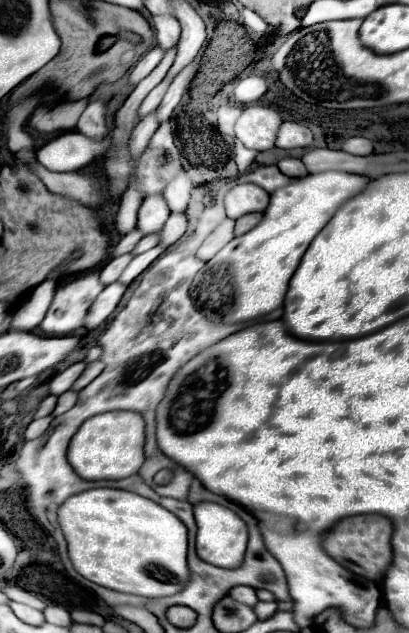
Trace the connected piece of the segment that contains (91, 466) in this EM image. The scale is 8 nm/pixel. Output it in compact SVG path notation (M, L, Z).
M104 412L88 418L74 434L68 446L68 462L84 480L122 480L138 474L144 456L144 428L142 414L134 412Z

